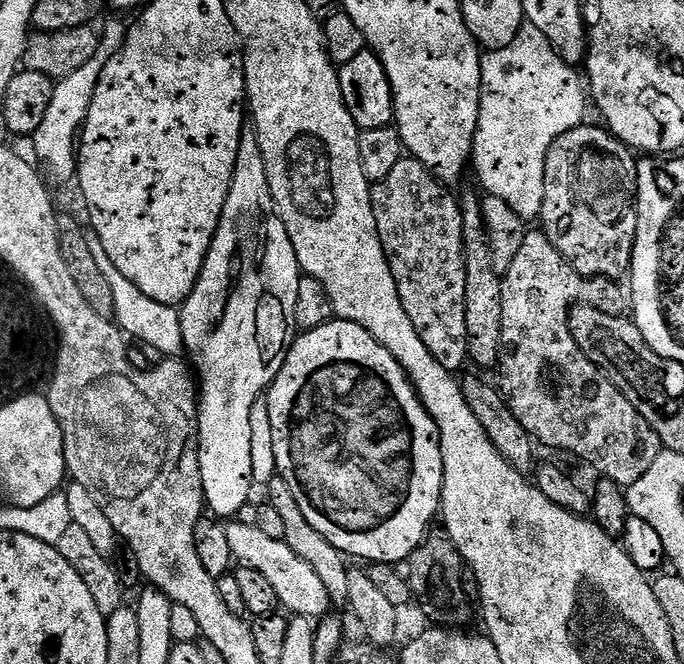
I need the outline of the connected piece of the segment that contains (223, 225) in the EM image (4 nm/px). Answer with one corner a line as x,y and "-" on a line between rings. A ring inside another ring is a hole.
245,130
240,135
230,194
226,198
226,206
222,206
218,230
194,290
180,308
184,352
198,377
200,469
204,503
213,517
235,517
242,506
249,503
251,496
248,495
254,491
250,462
250,414
254,410
254,402
261,399
274,378
278,378
284,359
288,356
290,337
296,322
294,302
298,302
301,275
290,234
286,234
286,226
272,201
270,182
266,178
266,162
262,162
262,150
256,141
255,131

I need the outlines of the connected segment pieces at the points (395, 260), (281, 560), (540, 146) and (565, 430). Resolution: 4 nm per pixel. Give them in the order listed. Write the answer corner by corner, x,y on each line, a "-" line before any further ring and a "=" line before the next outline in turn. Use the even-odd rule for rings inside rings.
405,158
398,162
398,166
394,166
394,170
390,170
390,174
386,174
386,178
375,181
371,185
372,189
372,209
374,210
374,222
378,226
378,238
382,242
382,250
386,254
386,262
390,266
390,270
394,274
394,282
398,286
398,294
404,303
406,314
410,314
410,322
414,322
414,330
418,330
418,338
422,338
422,342
426,342
426,350
430,350
430,354
434,358
438,358
438,362
442,362
442,366
446,366
446,370
450,373
459,373
459,368
463,364
469,363
468,359
468,339
466,338
466,266
464,265
464,238
462,236
462,214
460,213
460,201
454,195
451,196
449,189
440,183
438,178
434,178
434,174
430,174
430,170
426,170
426,166
422,166
422,162
=
229,523
226,527
226,539
230,541
232,559
237,565
258,570
274,586
274,594
280,599
279,607
289,613
309,618
320,618
329,611
330,601
322,578
314,574
310,562
298,558
285,540
270,538
254,524
=
525,22
518,30
510,46
502,50
488,52
480,61
482,87
480,88
480,113
474,134
471,167
476,168
476,176
487,195
502,198
526,222
537,219
542,210
546,194
546,154
553,142
562,134
579,128
585,123
584,100
586,104
586,84
575,67
567,64
550,46
546,34
538,26
=
543,230
525,231
522,247
514,254
514,262
510,262
510,270
502,274
502,342
500,343
499,391
508,402
508,408
522,426
541,445
557,448
560,452
569,452
580,460
585,460
592,468
600,471
601,477
613,480
615,484
627,486
638,482
650,466
654,466
654,458
662,450
658,434
634,410
634,406
616,389
614,382
601,372
586,354
574,342
572,326
568,323
568,313
578,304
589,304
603,312
624,314
629,311
630,300
615,280
607,280
601,276
583,276
558,254
554,242
550,242

